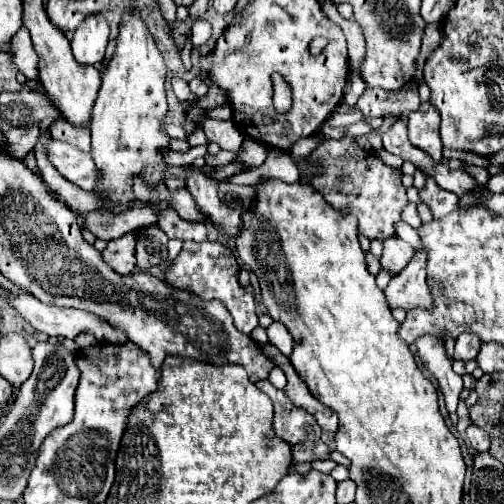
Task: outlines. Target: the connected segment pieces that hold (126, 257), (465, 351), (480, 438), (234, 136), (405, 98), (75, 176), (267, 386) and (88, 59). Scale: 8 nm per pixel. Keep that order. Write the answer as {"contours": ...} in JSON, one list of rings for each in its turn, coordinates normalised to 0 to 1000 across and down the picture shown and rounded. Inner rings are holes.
{"contours":[[[[258,458],[238,474],[214,478],[210,494],[202,498],[206,518],[238,546],[254,546],[270,530],[270,474],[274,462]]],[[[917,661],[905,673],[905,692],[901,692],[901,712],[917,712],[917,716],[933,716],[948,704],[952,696],[952,669],[940,661]]],[[[933,843],[933,847],[925,851],[925,863],[929,863],[929,871],[933,871],[933,883],[937,883],[944,895],[964,895],[964,891],[972,887],[972,867],[968,867],[968,859],[964,859],[960,851],[952,851],[952,847],[944,847],[944,843]]],[[[405,236],[401,240],[401,260],[409,264],[413,280],[433,284],[437,296],[472,300],[480,292],[480,280],[484,280],[484,264],[464,244],[464,236],[452,236],[452,240],[440,240],[440,236]]],[[[825,165],[802,169],[794,185],[758,185],[758,177],[726,177],[706,200],[706,216],[722,232],[758,232],[770,224],[806,232],[810,224],[825,220],[829,208],[833,192]]],[[[99,276],[95,315],[147,367],[171,379],[183,379],[183,367],[190,367],[190,331],[183,327],[183,312],[159,300],[151,288]]],[[[532,752],[508,756],[508,768],[544,796],[540,851],[548,867],[563,871],[575,883],[635,871],[635,843],[627,831],[615,819],[603,819],[603,812],[587,812],[560,772],[548,772]]],[[[206,30],[171,34],[143,69],[143,101],[155,125],[187,129],[206,117],[218,77],[218,50]]]]}

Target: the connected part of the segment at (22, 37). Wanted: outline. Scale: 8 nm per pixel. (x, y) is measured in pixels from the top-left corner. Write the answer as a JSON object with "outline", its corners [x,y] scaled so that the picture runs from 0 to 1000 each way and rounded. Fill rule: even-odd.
{"outline":[[[44,54],[32,73],[20,85],[20,105],[24,105],[24,129],[48,145],[56,157],[71,157],[75,153],[75,113],[71,101],[63,97],[56,62]]]}

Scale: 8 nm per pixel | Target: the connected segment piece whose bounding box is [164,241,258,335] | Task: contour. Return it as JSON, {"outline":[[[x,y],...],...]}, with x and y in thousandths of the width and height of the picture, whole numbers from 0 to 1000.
{"outline":[[[369,478],[357,506],[349,510],[345,526],[329,538],[325,558],[345,573],[385,577],[405,597],[421,597],[421,593],[440,597],[448,605],[448,613],[456,617],[456,625],[464,629],[468,653],[496,665],[500,653],[512,645],[508,601],[504,601],[500,581],[492,581],[472,562],[472,542],[476,542],[476,526],[472,526],[468,510],[460,506],[460,498],[444,482],[437,482],[437,478],[425,478],[425,482],[417,482],[417,478],[405,478],[405,482]]]}

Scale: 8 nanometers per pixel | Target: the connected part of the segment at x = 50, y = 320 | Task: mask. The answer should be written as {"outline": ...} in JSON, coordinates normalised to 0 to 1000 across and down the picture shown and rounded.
{"outline":[[[20,581],[12,593],[75,661],[87,661],[95,669],[115,669],[115,673],[147,673],[155,661],[183,661],[194,677],[202,681],[250,681],[254,673],[246,669],[246,661],[238,661],[238,653],[222,653],[222,645],[206,645],[206,637],[198,637],[198,629],[183,629],[183,621],[167,621],[155,613],[123,613],[123,609],[107,609],[107,605],[91,605],[83,597],[75,597],[71,589],[63,589],[60,581]]]}

